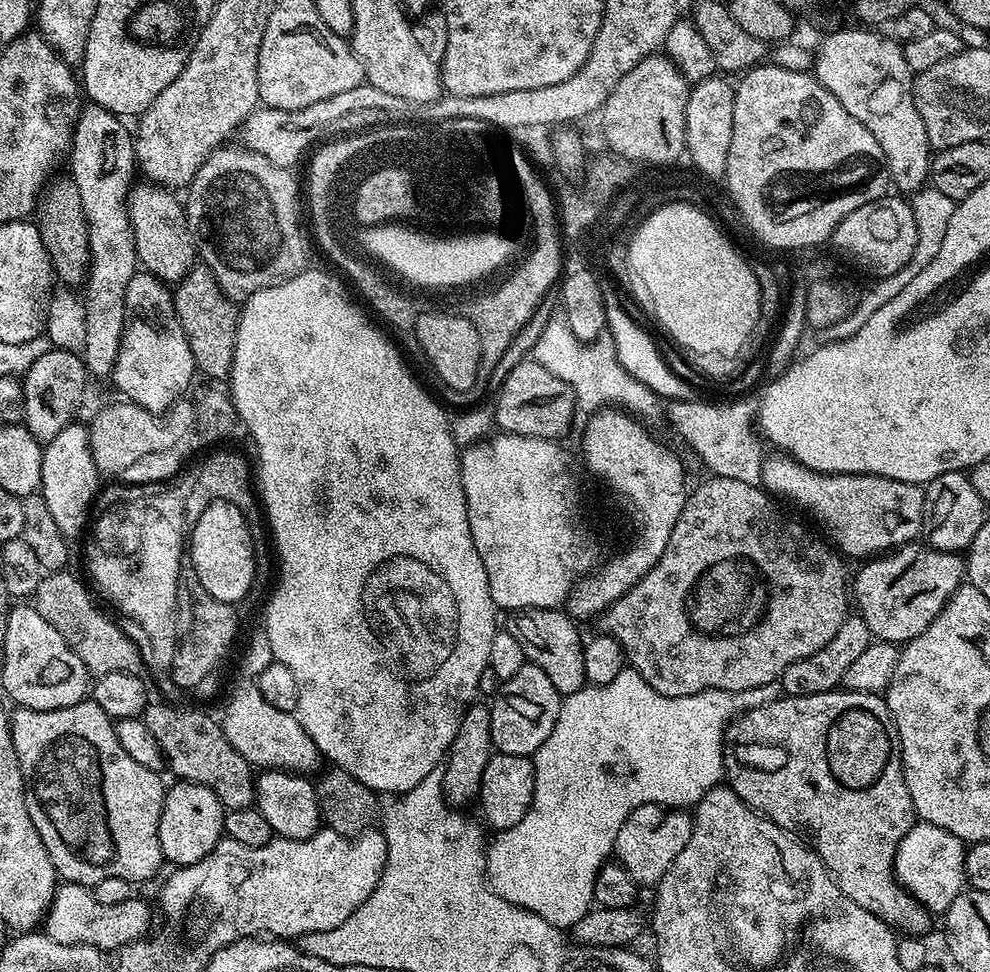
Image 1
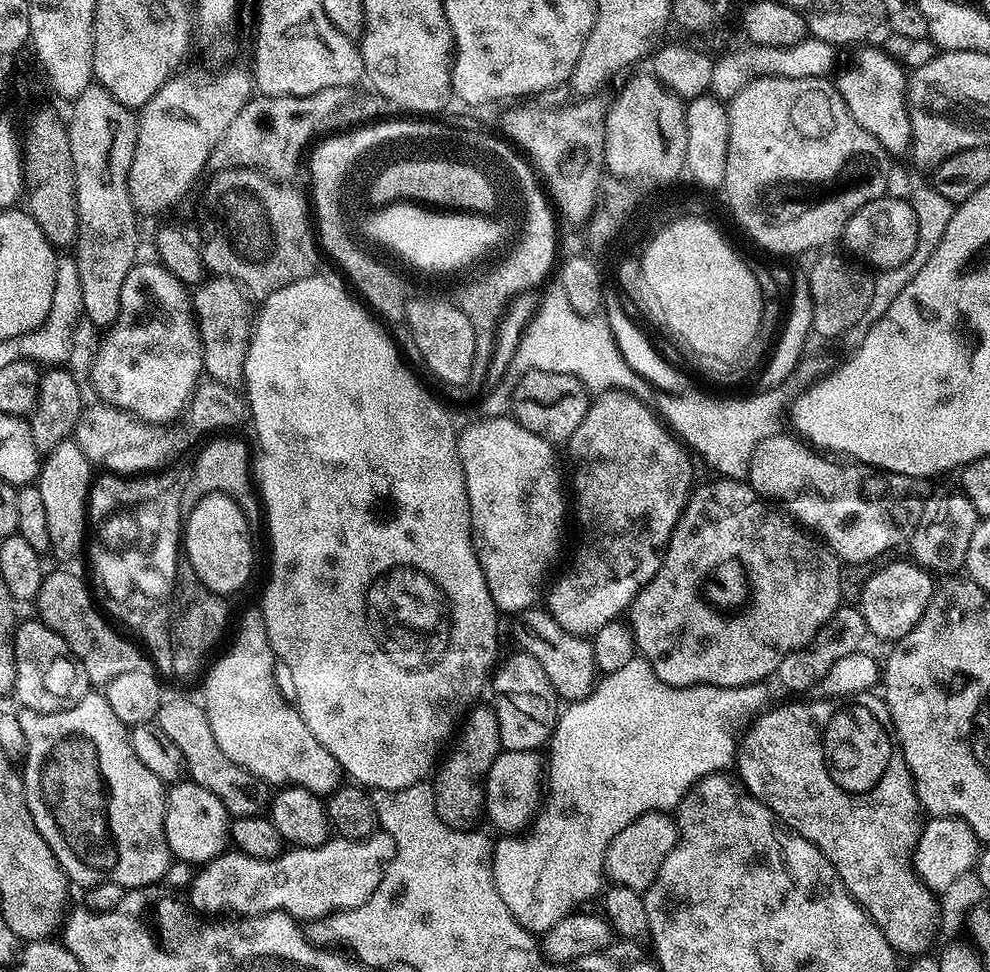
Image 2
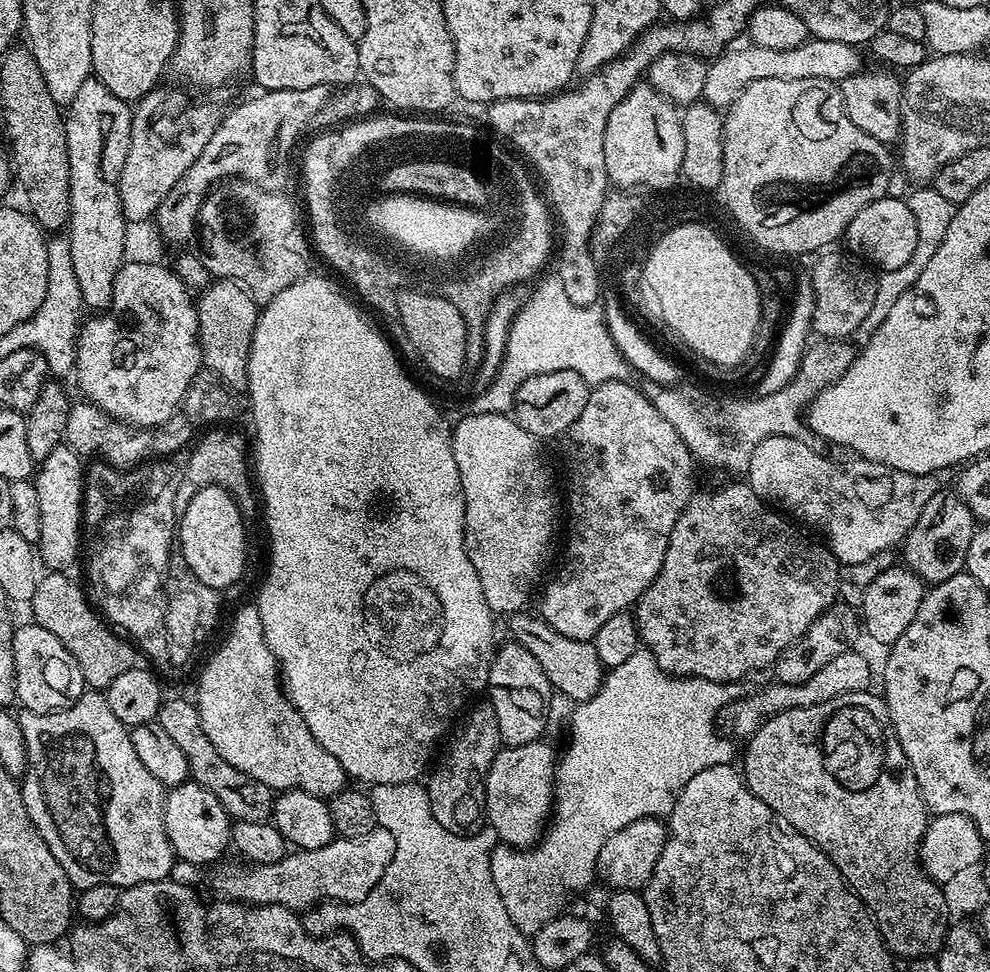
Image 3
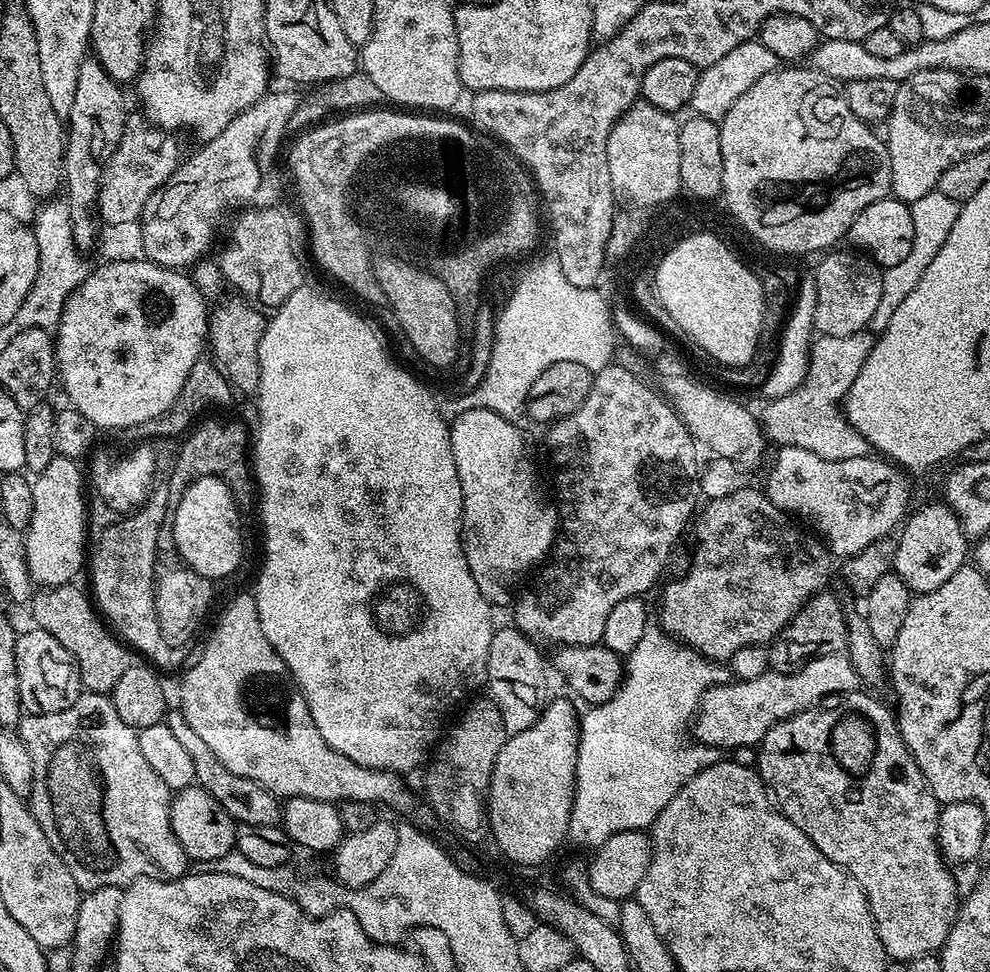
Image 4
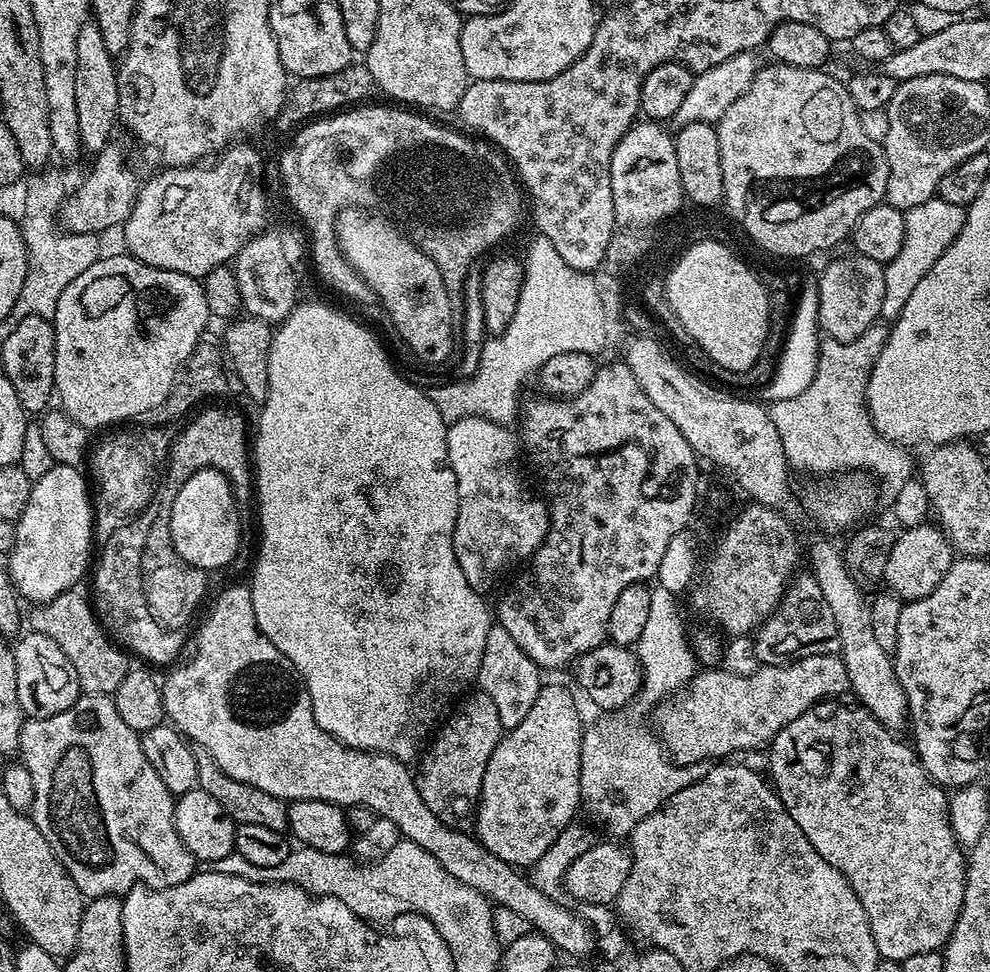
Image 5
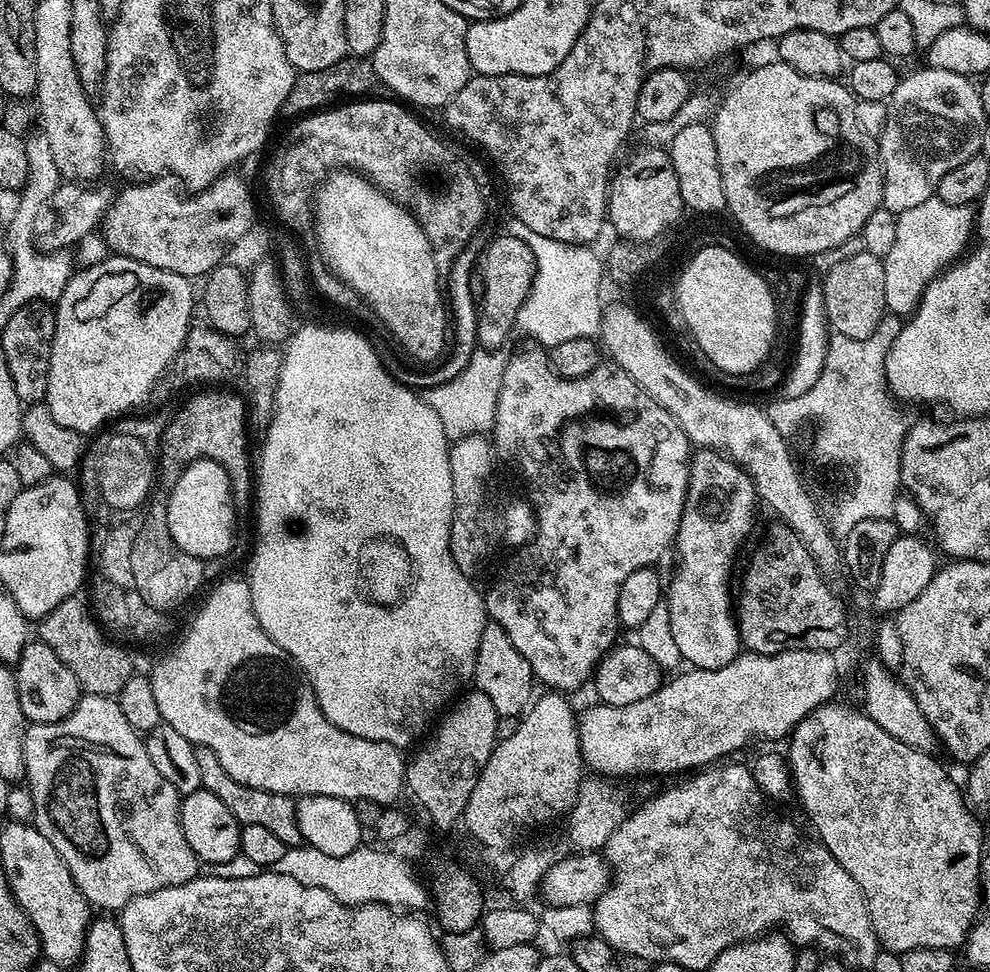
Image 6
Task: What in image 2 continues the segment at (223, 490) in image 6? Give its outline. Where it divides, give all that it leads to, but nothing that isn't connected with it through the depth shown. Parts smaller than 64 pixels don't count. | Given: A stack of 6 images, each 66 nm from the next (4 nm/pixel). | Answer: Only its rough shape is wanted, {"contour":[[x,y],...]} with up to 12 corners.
{"contour":[[205,492],[182,552],[209,593],[252,576],[254,533],[225,492]]}

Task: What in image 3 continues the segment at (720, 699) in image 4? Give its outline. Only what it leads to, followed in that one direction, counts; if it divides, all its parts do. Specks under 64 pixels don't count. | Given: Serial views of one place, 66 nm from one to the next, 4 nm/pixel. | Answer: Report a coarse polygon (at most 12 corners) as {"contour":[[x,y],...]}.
{"contour":[[860,650],[838,654],[801,684],[772,682],[731,705],[747,738],[769,716],[869,691]]}

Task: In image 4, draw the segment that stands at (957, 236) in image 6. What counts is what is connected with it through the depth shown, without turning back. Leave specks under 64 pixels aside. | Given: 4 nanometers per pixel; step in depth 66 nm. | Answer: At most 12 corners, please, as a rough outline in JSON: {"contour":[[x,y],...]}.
{"contour":[[938,191],[910,205],[914,246],[883,269],[882,294],[870,325],[886,330],[902,298],[918,286],[960,206]]}

